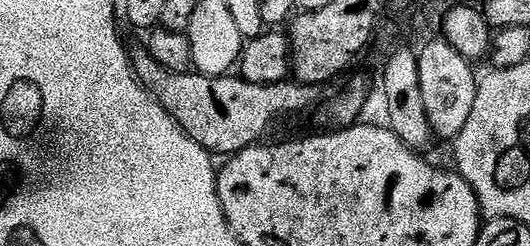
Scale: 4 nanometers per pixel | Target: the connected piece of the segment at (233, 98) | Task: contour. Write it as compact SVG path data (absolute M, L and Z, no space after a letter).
M143 46L132 47L129 55L140 86L171 115L185 135L216 157L227 158L258 145L275 120L286 112L307 112L319 100L320 89L315 86L295 82L251 84L235 74L201 76L194 71L170 72Z

